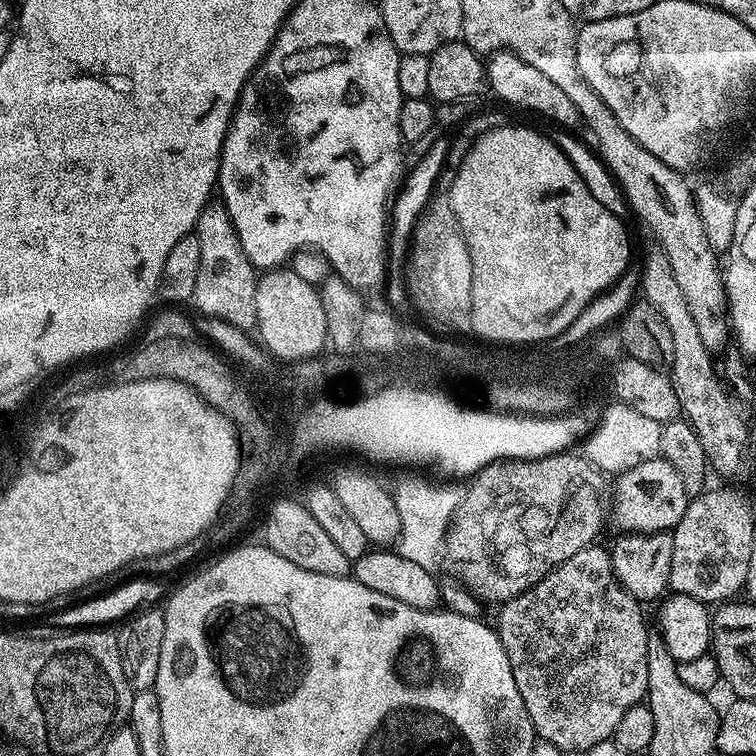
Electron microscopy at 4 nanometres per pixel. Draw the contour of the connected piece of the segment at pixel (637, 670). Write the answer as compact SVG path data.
M589 546L578 550L571 558L566 558L556 568L546 573L533 588L527 588L512 600L503 601L499 605L500 621L495 621L494 627L500 633L500 641L506 650L506 658L510 658L510 670L514 674L514 686L518 686L518 696L524 703L524 712L530 714L533 733L539 739L558 746L566 754L580 752L587 754L598 742L611 740L615 737L618 726L628 710L637 707L648 695L648 679L646 678L646 650L636 644L636 608L638 602L618 582L612 565L612 553L607 547Z

